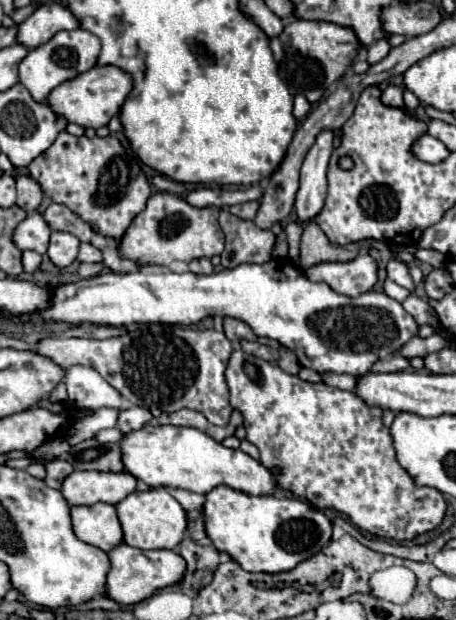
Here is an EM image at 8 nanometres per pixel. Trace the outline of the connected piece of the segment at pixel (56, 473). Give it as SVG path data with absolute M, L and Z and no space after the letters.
M58 459L58 461L48 463L48 465L46 465L46 471L48 471L48 475L46 475L44 483L46 483L48 487L60 491L66 475L70 475L70 473L74 471L74 467L72 467L68 461L60 461L60 459Z

